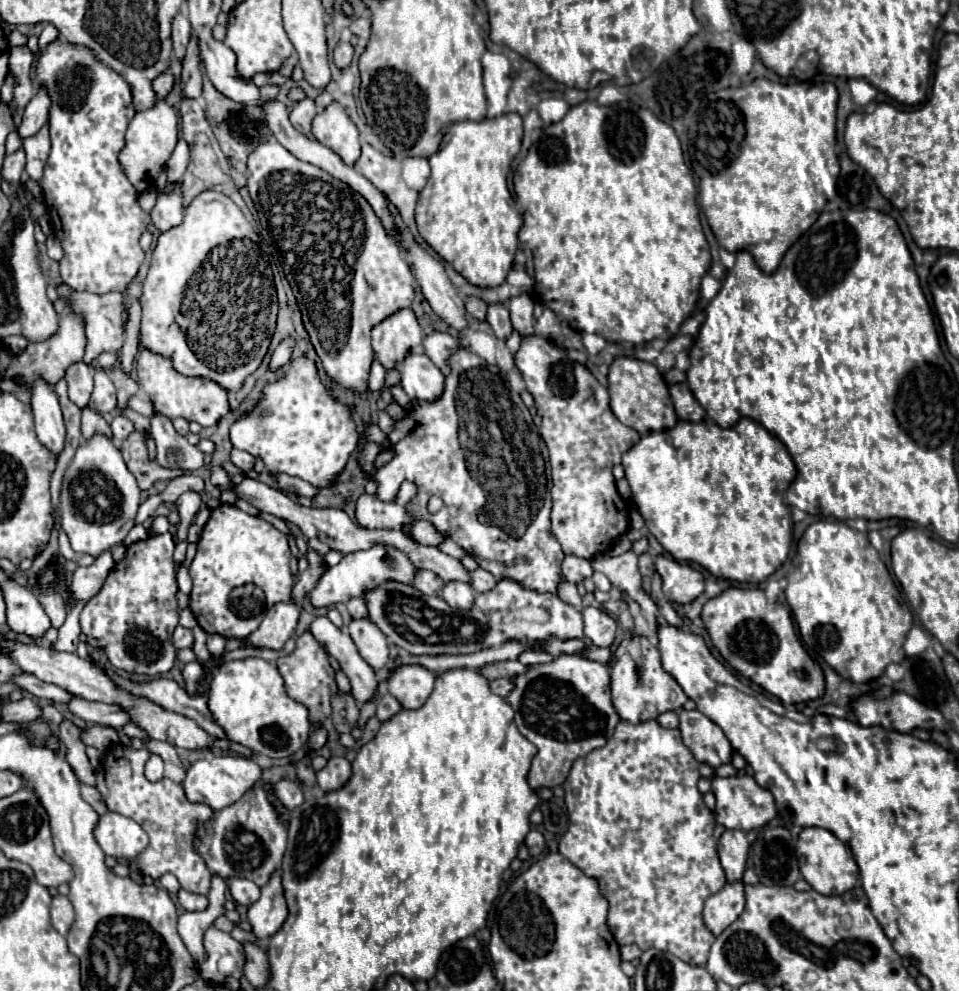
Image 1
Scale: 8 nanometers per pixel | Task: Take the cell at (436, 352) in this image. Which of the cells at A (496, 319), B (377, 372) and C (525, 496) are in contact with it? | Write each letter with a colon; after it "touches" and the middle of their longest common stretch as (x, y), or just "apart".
A: apart
B: apart
C: touches (447, 360)

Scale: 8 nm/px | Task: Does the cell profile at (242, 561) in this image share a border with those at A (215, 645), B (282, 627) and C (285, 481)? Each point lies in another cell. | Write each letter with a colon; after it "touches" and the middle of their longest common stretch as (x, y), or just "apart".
A: touches (217, 633)
B: touches (264, 613)
C: apart

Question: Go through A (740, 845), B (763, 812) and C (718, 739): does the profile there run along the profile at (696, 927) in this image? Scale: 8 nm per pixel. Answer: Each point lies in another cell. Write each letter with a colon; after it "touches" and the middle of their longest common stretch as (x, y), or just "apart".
A: touches (720, 861)
B: touches (714, 817)
C: touches (687, 746)

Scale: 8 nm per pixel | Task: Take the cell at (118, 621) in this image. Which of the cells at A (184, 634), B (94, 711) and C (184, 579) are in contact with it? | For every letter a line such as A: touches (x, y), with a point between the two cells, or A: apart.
A: touches (172, 639)
B: apart
C: touches (176, 581)

